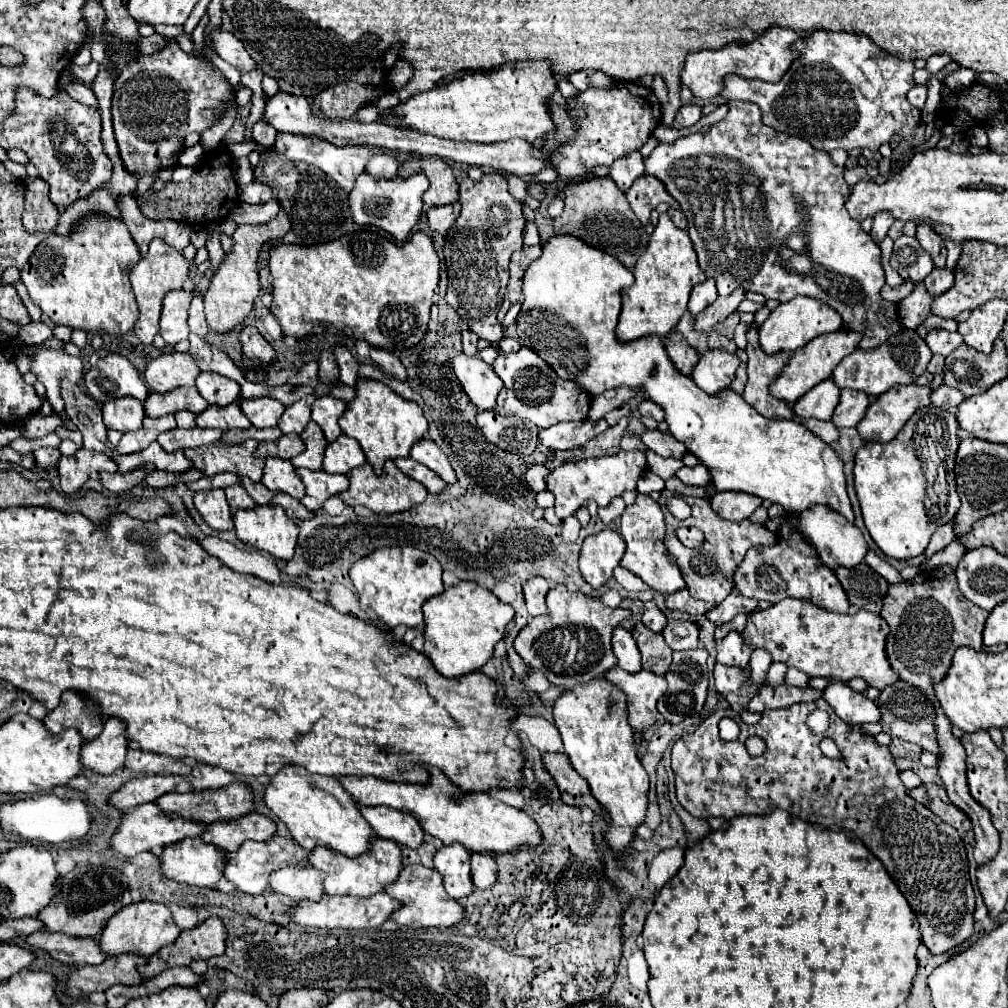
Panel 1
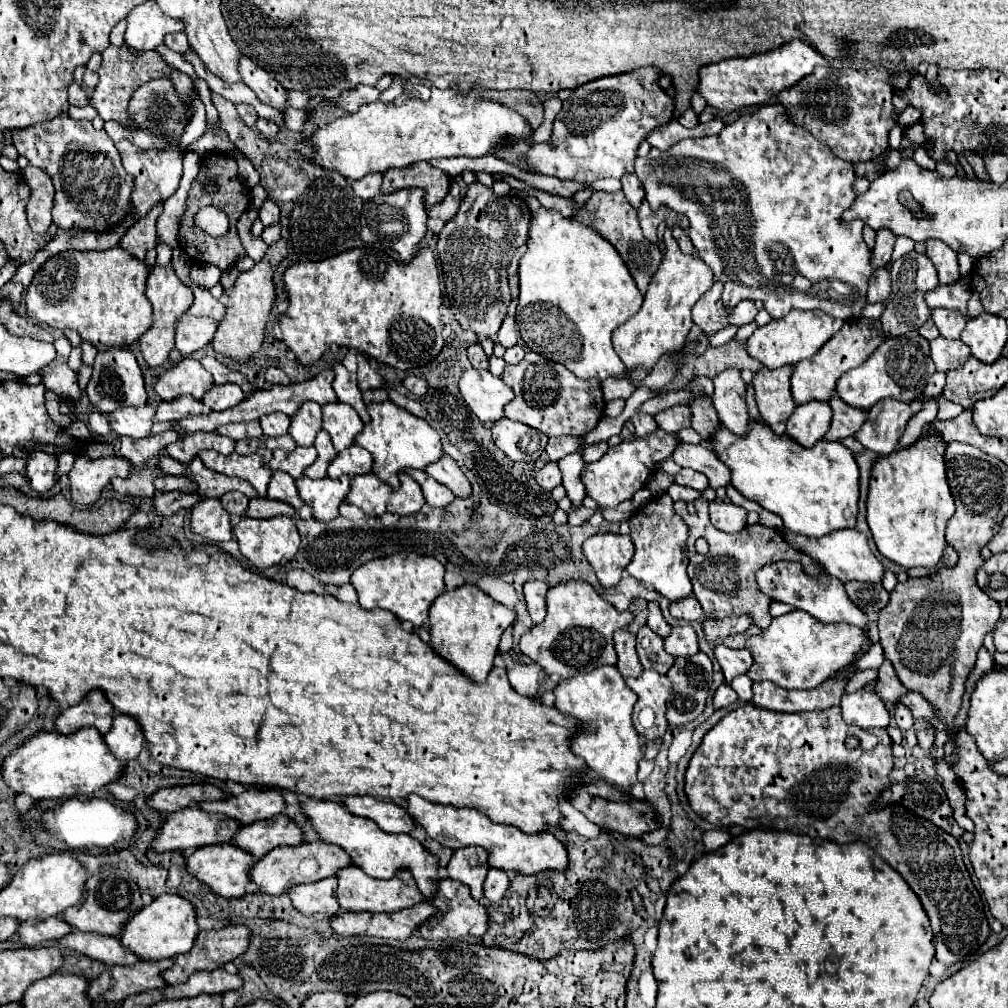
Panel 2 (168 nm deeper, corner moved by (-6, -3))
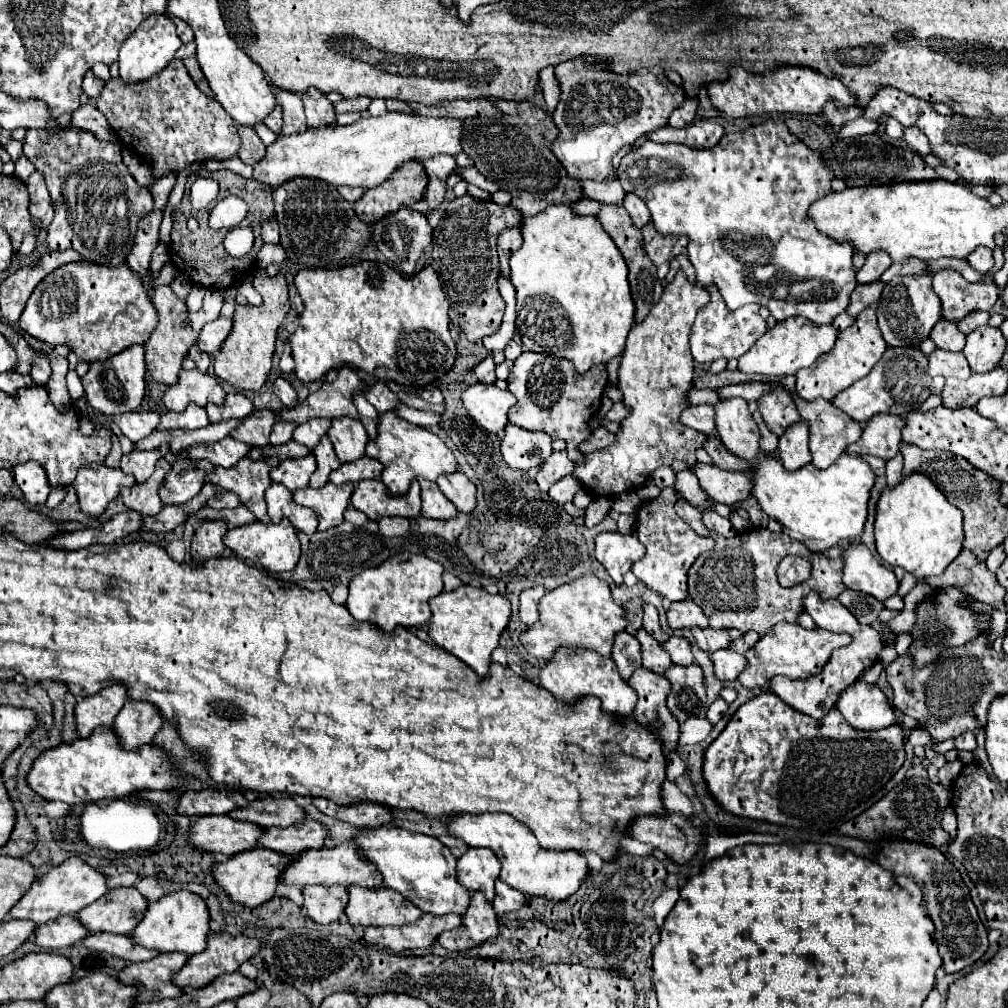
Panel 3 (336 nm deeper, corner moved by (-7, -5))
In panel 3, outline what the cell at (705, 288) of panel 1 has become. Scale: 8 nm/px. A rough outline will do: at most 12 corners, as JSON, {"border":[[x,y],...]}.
{"border":[[717,286],[697,312],[691,352],[699,364],[739,358],[767,332],[759,305],[735,312]]}

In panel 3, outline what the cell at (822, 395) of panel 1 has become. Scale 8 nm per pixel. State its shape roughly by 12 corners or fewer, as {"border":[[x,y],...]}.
{"border":[[799,420],[779,438],[787,470],[811,462],[809,422]]}

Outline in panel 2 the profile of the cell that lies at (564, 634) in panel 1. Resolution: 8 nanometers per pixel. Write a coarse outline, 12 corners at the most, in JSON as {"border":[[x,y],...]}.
{"border":[[590,582],[546,594],[520,650],[556,680],[616,664],[632,622]]}

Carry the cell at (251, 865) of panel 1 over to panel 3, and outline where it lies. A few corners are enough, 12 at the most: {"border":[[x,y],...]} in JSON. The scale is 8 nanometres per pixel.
{"border":[[353,842],[303,850],[279,884],[383,886]]}

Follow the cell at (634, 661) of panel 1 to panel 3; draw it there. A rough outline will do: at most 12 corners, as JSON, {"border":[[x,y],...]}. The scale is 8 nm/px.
{"border":[[619,632],[613,662],[629,680],[641,666],[641,646],[635,636]]}

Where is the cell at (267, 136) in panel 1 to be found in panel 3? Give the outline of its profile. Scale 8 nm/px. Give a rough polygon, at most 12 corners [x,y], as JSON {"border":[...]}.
{"border":[[279,106],[265,118],[265,126],[273,132],[281,132]]}

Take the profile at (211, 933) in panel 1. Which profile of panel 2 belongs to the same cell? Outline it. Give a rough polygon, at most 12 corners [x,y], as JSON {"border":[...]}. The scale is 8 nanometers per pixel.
{"border":[[242,924],[202,930],[162,976],[170,986],[212,972],[246,952]]}

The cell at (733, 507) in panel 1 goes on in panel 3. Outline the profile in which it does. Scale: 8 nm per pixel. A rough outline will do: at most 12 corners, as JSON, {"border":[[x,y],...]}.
{"border":[[703,512],[703,522],[709,530],[731,538],[737,534],[731,520]]}

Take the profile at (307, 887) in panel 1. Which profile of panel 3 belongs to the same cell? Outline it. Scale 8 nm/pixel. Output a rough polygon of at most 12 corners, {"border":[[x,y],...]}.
{"border":[[307,886],[303,910],[317,924],[347,906],[345,886]]}

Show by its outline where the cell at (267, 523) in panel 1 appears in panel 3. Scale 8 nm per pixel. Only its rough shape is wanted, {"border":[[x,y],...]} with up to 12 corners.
{"border":[[253,522],[223,538],[267,572],[293,570],[301,548],[293,524]]}

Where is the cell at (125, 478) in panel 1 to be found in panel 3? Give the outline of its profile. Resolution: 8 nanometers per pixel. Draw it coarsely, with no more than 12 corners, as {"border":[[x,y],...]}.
{"border":[[161,458],[153,476],[133,488],[121,488],[127,508],[143,516],[157,514],[163,504],[159,486],[171,470]]}

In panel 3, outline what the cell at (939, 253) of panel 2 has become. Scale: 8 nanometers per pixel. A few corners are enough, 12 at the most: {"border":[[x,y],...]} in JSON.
{"border":[[937,270],[933,290],[943,318],[991,310],[995,284],[971,284],[957,270]]}

